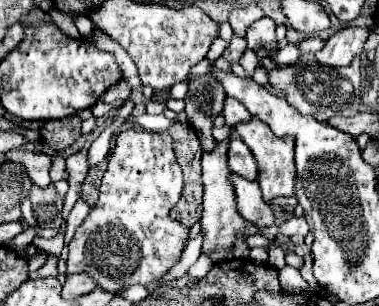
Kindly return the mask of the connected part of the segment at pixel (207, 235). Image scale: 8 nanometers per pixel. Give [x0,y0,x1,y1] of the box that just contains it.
[202,140,278,262]

